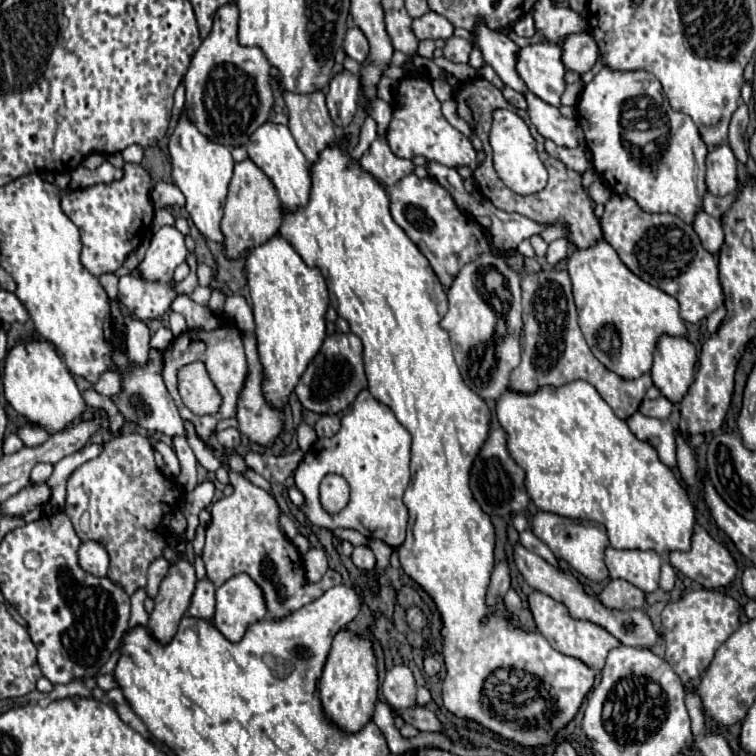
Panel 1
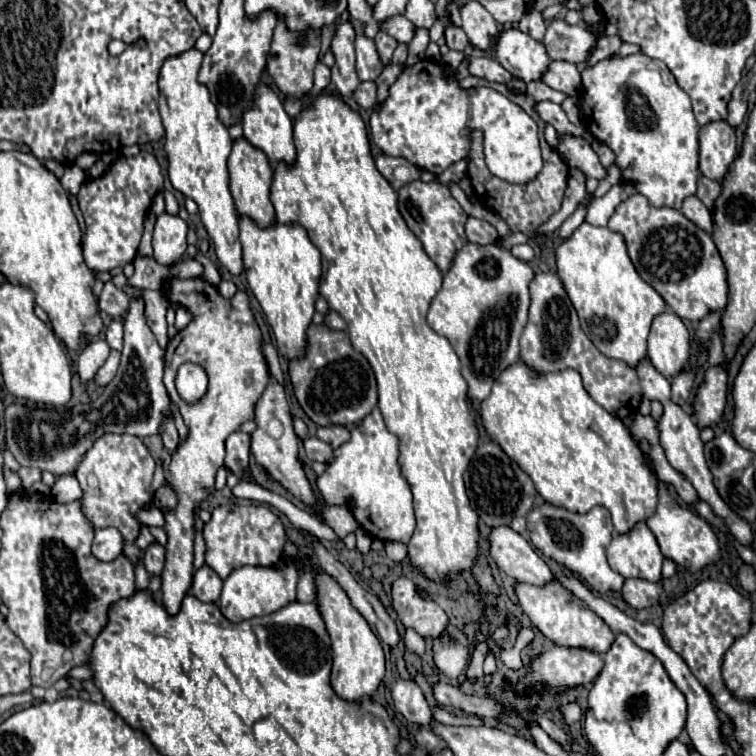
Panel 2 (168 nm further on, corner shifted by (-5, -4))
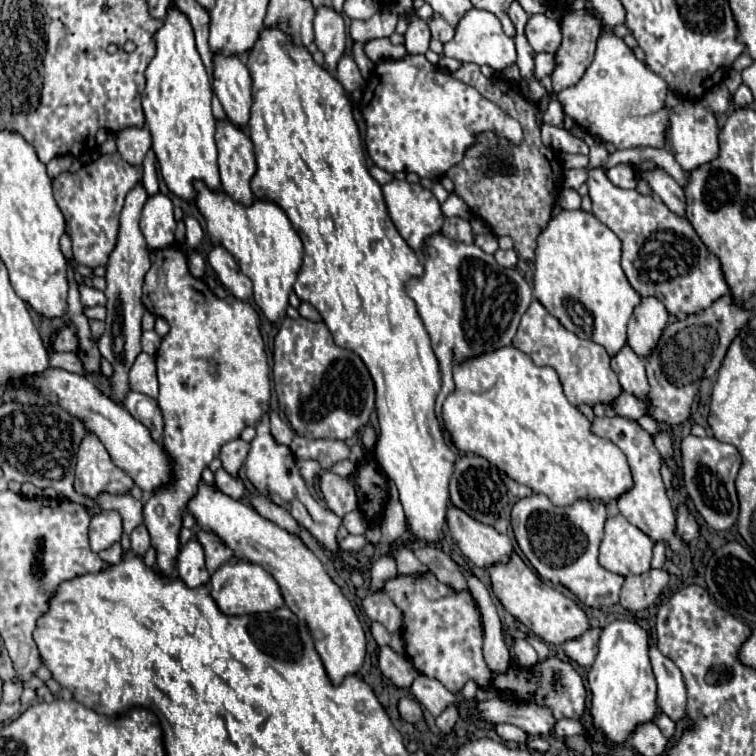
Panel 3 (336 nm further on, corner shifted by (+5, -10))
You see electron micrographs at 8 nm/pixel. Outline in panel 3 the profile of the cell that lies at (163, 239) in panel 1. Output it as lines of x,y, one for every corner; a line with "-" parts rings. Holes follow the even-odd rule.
159,192
147,198
141,216
141,232
149,248
167,248
169,244
175,242
173,202
169,200
169,196

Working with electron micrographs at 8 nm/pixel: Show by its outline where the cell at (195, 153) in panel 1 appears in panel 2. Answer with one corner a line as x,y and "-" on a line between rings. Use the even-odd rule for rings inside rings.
195,48
183,52
181,56
169,58
159,74
159,112
165,126
165,152
169,160
169,180
175,190
195,200
199,206
199,216
209,232
219,262
231,272
239,274
243,270
241,262
241,242
239,242
239,216
229,194
229,172
227,158
231,154
233,142
227,128
217,120
215,104
211,102
207,88
197,82
197,72
203,54

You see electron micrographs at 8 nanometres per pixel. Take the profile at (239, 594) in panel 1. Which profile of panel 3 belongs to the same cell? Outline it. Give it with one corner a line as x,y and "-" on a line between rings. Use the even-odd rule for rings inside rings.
229,560
223,566
219,566
209,580
211,596
215,598
217,606
221,612
231,614
231,616
241,616
241,614
261,614
261,612
273,612
285,604
281,590
273,576
265,572
261,566
243,562
243,560

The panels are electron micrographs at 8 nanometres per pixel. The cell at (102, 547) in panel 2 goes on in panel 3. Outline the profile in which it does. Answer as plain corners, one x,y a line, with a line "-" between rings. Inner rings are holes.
101,510
91,516
89,540
95,552
121,540
121,516
117,510

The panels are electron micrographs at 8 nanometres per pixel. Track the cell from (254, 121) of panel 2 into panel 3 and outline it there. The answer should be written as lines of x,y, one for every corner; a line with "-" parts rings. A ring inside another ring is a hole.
213,54
213,90
223,104
227,118
241,128
249,122
249,84
249,70
237,56

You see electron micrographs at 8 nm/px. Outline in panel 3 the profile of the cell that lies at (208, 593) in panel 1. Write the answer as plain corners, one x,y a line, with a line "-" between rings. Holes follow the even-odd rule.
195,536
185,546
179,548
175,562
177,562
177,574
191,588
205,586
209,582
209,572
205,568
205,550

